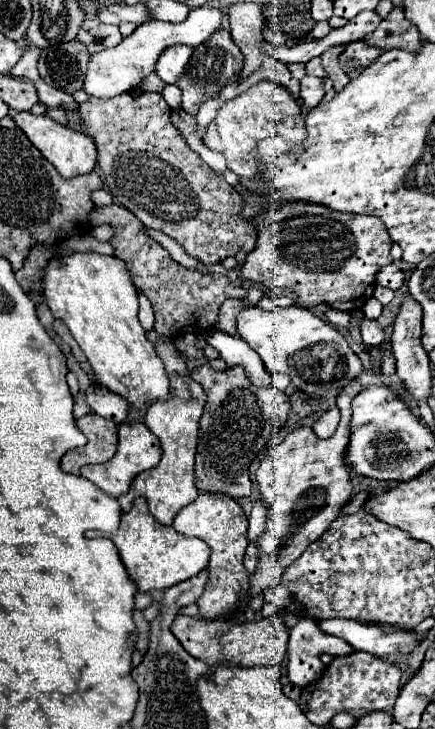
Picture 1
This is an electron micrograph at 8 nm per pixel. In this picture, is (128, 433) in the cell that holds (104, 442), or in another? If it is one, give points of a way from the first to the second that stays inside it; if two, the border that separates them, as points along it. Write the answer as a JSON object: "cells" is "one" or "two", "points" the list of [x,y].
{"cells":"two","points":[[80,476],[80,470],[84,468],[84,466],[106,463],[107,461],[109,461],[109,459],[112,459],[115,456],[118,447],[118,424]]}

